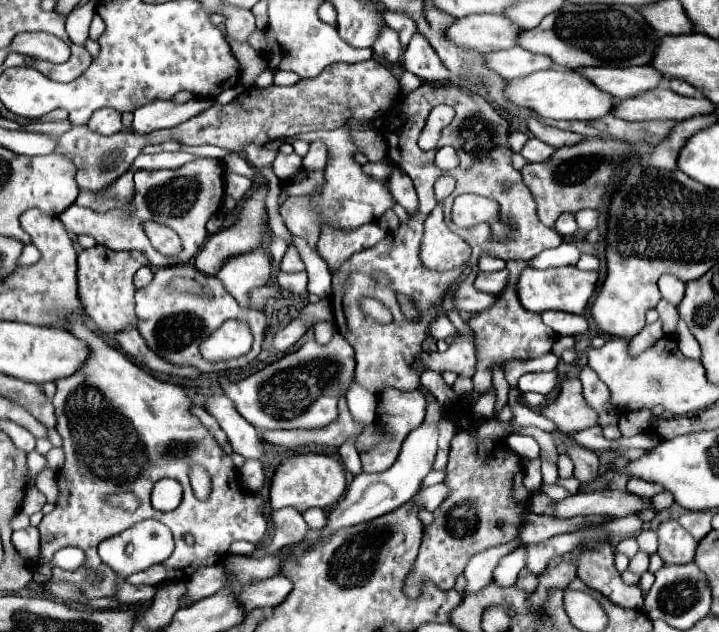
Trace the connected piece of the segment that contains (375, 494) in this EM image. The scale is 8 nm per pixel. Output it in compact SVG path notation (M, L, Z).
M422 422L416 430L412 430L406 440L402 442L402 450L394 466L390 466L386 472L380 474L358 474L352 484L348 486L342 502L338 502L330 512L328 512L328 526L326 530L308 530L306 542L316 542L320 538L326 538L334 534L336 530L344 526L354 526L360 522L374 520L378 516L384 516L402 504L406 504L418 490L424 480L424 476L432 470L434 456L436 456L436 440L438 440L438 426L436 424L426 424Z

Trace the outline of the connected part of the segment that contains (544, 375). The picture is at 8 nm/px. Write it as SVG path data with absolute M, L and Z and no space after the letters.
M528 372L520 376L518 388L520 392L540 392L540 394L550 394L558 384L558 372Z

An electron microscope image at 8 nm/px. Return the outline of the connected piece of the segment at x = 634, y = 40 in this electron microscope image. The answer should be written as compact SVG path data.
M566 4L558 12L548 14L540 26L524 30L520 36L520 46L554 58L556 66L576 70L584 66L642 66L650 64L658 46L658 34L646 24L642 14L632 6L582 6Z

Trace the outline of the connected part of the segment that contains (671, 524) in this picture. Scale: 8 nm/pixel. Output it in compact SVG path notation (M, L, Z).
M666 520L658 528L658 556L664 564L686 564L694 560L698 542L678 520Z

